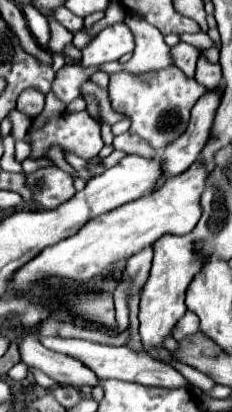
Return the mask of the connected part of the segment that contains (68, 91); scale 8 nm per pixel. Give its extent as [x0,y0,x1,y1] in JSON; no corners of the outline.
[53,62,99,104]

